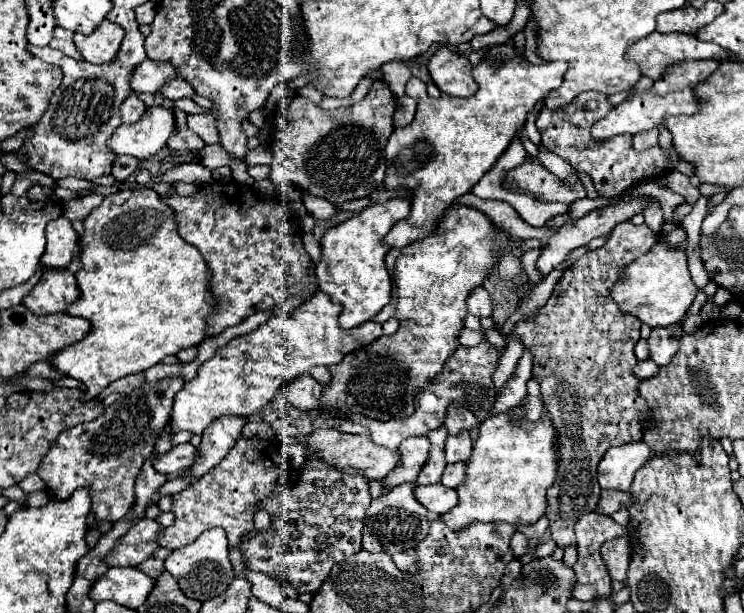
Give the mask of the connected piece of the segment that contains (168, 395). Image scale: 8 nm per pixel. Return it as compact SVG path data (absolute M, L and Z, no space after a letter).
M181 378L145 384L139 392L123 394L103 416L61 432L57 444L53 444L49 456L45 456L41 472L37 472L47 482L47 490L65 500L75 492L75 488L85 486L89 488L97 520L115 522L125 516L135 500L133 486L141 464L151 456L157 436L169 422L173 398L181 386Z

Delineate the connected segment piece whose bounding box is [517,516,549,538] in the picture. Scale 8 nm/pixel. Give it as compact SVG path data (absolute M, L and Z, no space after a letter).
M543 516L541 520L537 520L537 522L535 522L535 524L531 524L531 526L517 524L517 530L519 530L519 532L523 532L527 538L541 538L541 536L545 534L547 526L549 526L549 520Z

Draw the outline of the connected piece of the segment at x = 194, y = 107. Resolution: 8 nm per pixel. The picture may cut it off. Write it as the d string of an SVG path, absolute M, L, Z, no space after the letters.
M181 98L181 100L175 100L175 108L183 110L185 114L197 114L197 112L207 112L203 110L199 104L195 104L191 98Z

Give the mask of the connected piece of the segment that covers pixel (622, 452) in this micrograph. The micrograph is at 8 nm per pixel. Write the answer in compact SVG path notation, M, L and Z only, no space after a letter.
M641 440L609 448L599 464L599 486L609 490L629 490L635 472L653 460L653 450Z

